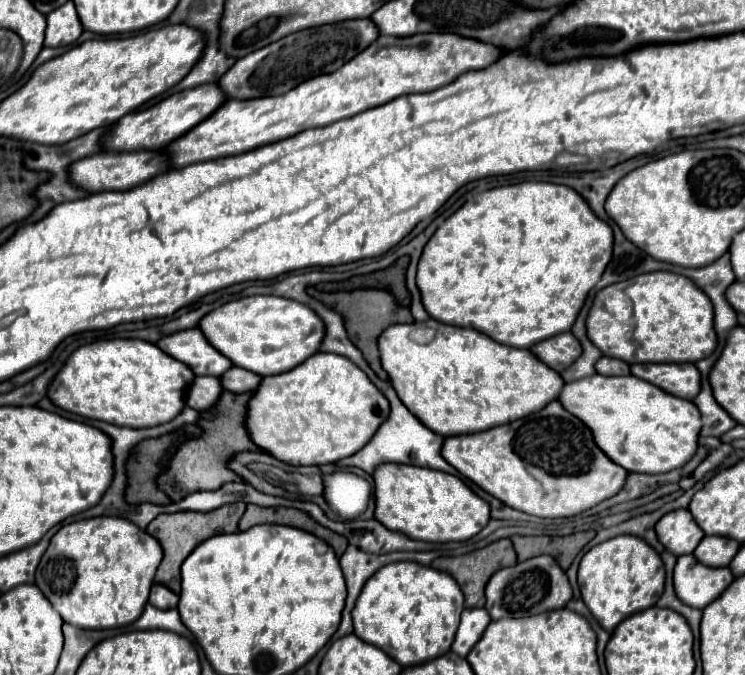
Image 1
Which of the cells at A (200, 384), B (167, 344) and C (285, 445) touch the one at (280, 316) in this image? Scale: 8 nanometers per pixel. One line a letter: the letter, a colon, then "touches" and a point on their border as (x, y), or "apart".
A: apart
B: touches (214, 347)
C: touches (293, 368)

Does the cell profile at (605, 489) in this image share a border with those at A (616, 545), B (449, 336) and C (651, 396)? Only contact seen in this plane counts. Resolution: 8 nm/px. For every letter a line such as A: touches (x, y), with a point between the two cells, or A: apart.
A: apart
B: touches (502, 423)
C: touches (593, 437)

